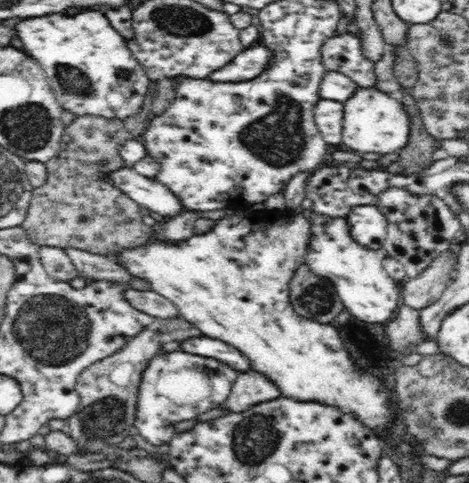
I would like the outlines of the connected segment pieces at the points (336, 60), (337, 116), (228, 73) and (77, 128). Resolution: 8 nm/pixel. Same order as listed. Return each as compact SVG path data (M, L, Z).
M349 32L332 36L322 44L321 57L328 71L348 75L359 88L375 88L374 61L364 58L360 39Z
M321 98L314 108L313 117L324 141L328 145L340 145L343 134L343 104Z
M264 44L244 49L226 66L212 72L208 79L214 82L242 82L260 76L270 66L273 52Z
M94 116L74 117L70 126L66 126L61 141L59 154L45 163L47 169L46 184L31 192L31 204L21 224L30 241L39 248L52 246L57 248L74 248L92 254L113 258L127 249L134 249L146 244L154 234L149 225L142 221L140 206L121 190L118 190L106 176L118 168L126 168L118 148L132 135L126 130L123 121L116 118Z

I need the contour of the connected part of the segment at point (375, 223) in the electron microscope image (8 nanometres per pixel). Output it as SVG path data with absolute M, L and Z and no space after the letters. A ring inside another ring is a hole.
M377 206L352 207L346 221L355 242L370 250L383 250L387 238L387 220Z

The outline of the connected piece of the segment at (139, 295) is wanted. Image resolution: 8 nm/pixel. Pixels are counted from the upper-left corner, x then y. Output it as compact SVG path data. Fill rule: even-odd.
M128 287L123 292L123 297L134 308L155 317L156 320L160 318L172 318L172 316L179 314L172 301L152 290L136 290Z

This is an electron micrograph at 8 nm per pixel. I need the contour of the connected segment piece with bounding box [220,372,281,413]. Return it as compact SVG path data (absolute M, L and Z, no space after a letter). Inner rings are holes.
M240 372L237 378L226 404L220 406L229 413L240 412L260 402L281 396L278 388L258 372Z

